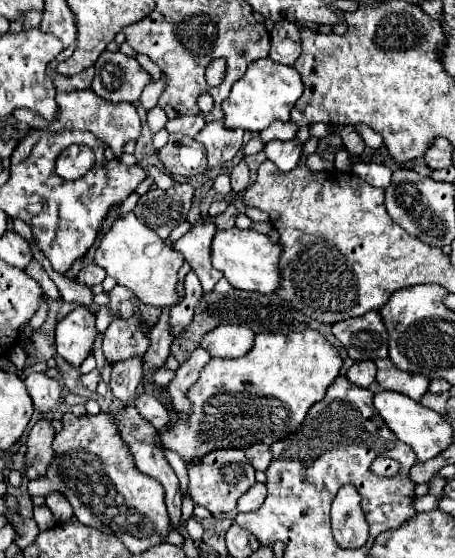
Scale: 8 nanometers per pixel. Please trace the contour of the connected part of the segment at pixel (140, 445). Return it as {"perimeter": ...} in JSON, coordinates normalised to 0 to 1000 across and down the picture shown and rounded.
{"perimeter":[[[286,722],[286,726],[277,726],[277,733],[255,733],[255,737],[246,737],[246,751],[251,751],[251,758],[255,758],[255,769],[259,769],[259,780],[268,783],[268,790],[281,797],[281,805],[286,805],[286,812],[295,815],[295,826],[299,826],[299,837],[312,844],[312,848],[321,848],[321,851],[330,851],[330,855],[338,855],[343,862],[352,862],[356,866],[356,873],[365,876],[365,909],[369,909],[369,923],[374,923],[374,941],[378,941],[378,948],[391,948],[391,937],[396,937],[396,909],[400,909],[400,884],[396,884],[396,866],[391,866],[391,855],[382,851],[382,844],[378,844],[378,837],[374,837],[374,830],[365,826],[365,819],[360,819],[360,808],[352,805],[352,797],[343,794],[343,769],[338,769],[338,762],[330,762],[325,754],[316,754],[312,747],[308,747],[308,740],[299,737],[299,729]]]}

